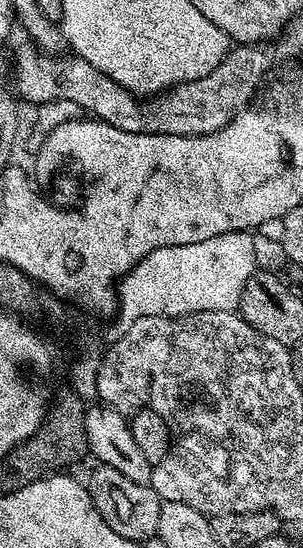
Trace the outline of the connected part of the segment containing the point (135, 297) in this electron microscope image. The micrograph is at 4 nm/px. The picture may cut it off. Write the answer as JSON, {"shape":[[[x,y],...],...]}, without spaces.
{"shape":[[[233,230],[212,236],[212,240],[200,240],[200,244],[156,248],[117,283],[116,318],[129,324],[144,316],[182,318],[200,312],[237,311],[244,284],[260,266],[254,237],[253,233]]]}

